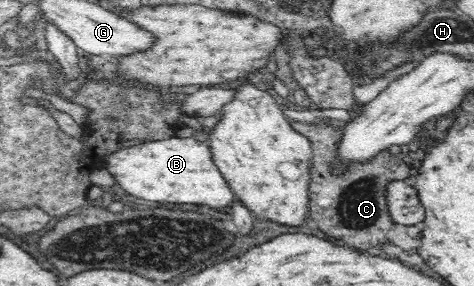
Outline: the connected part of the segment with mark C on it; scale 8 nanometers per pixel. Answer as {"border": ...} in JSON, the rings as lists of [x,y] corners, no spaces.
{"border":[[[325,119],[309,122],[291,120],[293,131],[303,135],[312,144],[314,156],[311,164],[311,182],[309,194],[309,221],[315,222],[317,228],[329,238],[343,240],[345,244],[357,250],[377,248],[389,242],[389,230],[397,228],[397,223],[389,215],[387,188],[397,180],[408,181],[410,163],[389,152],[389,147],[381,149],[364,161],[347,161],[344,171],[335,171],[338,144],[344,134],[344,124]]]}

